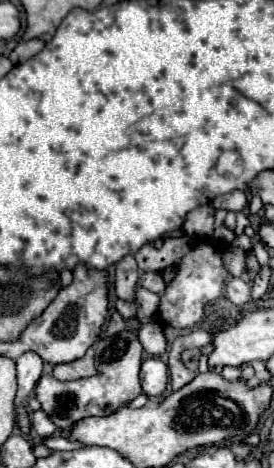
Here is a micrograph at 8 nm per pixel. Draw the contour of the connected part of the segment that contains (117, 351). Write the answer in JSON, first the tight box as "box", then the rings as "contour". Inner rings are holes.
{"box":[35,331,143,431],"contour":[[[121,331],[113,337],[103,339],[103,355],[99,355],[97,375],[79,379],[79,381],[57,381],[51,375],[43,375],[35,387],[35,397],[41,403],[41,411],[45,411],[57,429],[69,431],[75,423],[85,417],[105,417],[129,405],[135,397],[143,393],[139,383],[139,369],[141,369],[143,347],[137,339],[137,333]],[[69,401],[67,405],[61,405]],[[91,403],[91,407],[87,407]]]}

